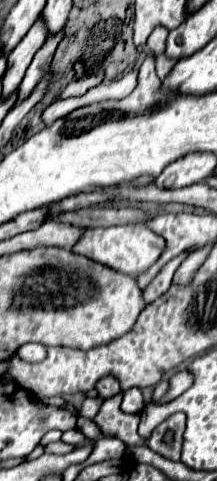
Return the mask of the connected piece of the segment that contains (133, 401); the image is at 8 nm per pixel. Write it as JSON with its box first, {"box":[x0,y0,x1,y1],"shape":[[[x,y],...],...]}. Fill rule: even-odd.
{"box":[120,388,144,414],"shape":[[[130,388],[130,390],[126,390],[120,410],[126,412],[126,414],[140,414],[142,408],[144,408],[144,402],[142,402],[142,392],[140,392],[140,388]]]}

